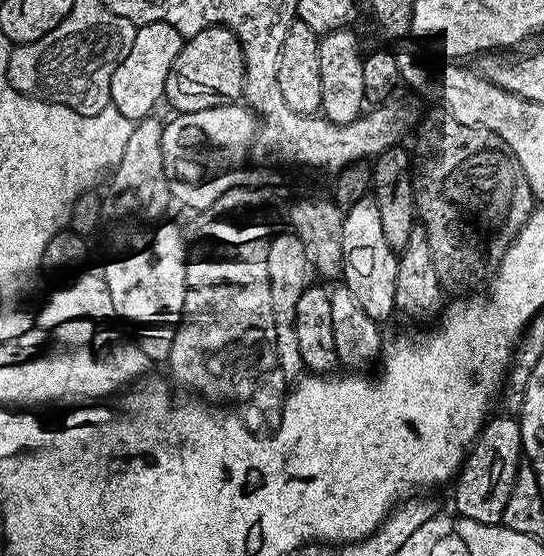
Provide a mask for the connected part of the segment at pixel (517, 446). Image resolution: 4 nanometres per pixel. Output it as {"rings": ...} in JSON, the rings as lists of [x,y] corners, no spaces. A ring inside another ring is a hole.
{"rings":[[[492,417],[479,431],[478,438],[471,444],[463,465],[459,467],[455,486],[454,513],[486,526],[498,526],[502,523],[505,503],[513,492],[513,480],[521,465],[523,437],[518,417]]]}

